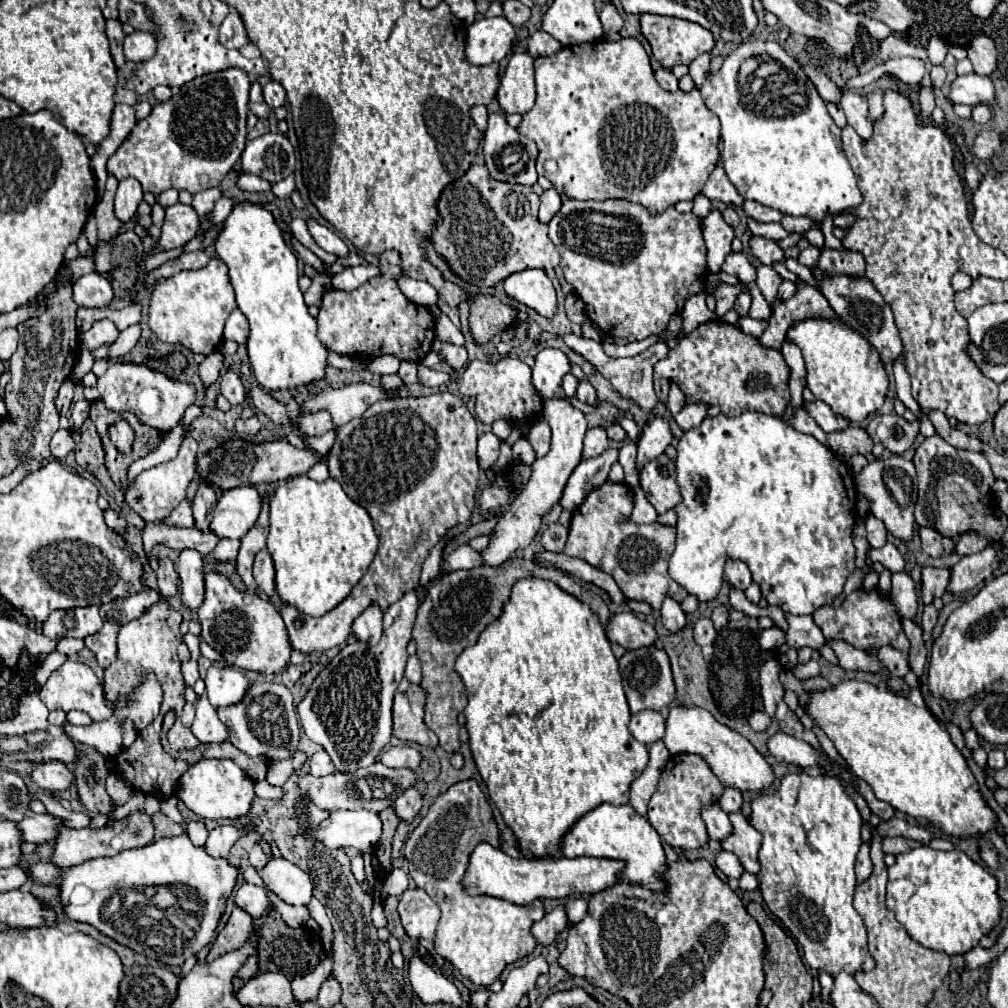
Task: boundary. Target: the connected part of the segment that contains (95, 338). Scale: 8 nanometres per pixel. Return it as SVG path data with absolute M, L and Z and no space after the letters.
M102 319L96 321L90 331L80 335L80 345L92 351L102 345L112 345L116 339L118 339L118 329L114 327L114 323L110 319Z

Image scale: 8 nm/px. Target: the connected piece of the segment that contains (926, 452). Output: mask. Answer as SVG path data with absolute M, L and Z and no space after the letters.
M932 435L916 449L914 465L918 473L918 501L914 515L920 527L936 529L942 537L950 539L978 533L988 541L996 541L996 517L982 527L982 481L994 481L992 469L982 453L960 451L948 445L940 435Z

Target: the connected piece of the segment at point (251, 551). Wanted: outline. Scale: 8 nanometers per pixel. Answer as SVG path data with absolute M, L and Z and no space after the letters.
M262 495L260 517L258 517L256 525L242 537L242 545L240 545L238 559L236 559L242 581L246 583L248 591L254 591L254 593L258 593L258 587L252 577L252 561L254 561L256 553L266 547L266 535L268 535L268 495Z

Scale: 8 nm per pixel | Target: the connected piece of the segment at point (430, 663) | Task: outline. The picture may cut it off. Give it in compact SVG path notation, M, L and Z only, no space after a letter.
M508 559L500 567L482 565L476 569L468 569L468 571L454 571L442 579L436 579L432 583L432 587L428 589L424 603L418 609L418 619L416 619L412 637L418 645L418 657L422 661L420 687L426 693L424 723L438 735L440 747L448 753L456 753L460 749L456 717L466 707L464 683L462 683L460 675L454 671L454 661L462 653L462 649L468 645L474 645L480 631L484 631L484 627L500 615L502 605L508 601L510 587L514 585L514 581L524 579L528 575L540 577L540 579L550 579L556 585L560 585L564 591L572 593L576 599L588 603L592 607L592 611L598 613L602 625L606 625L612 617L612 611L608 609L606 601L600 595L588 593L572 577L566 577L560 569L538 565L538 563L532 563L526 559Z

